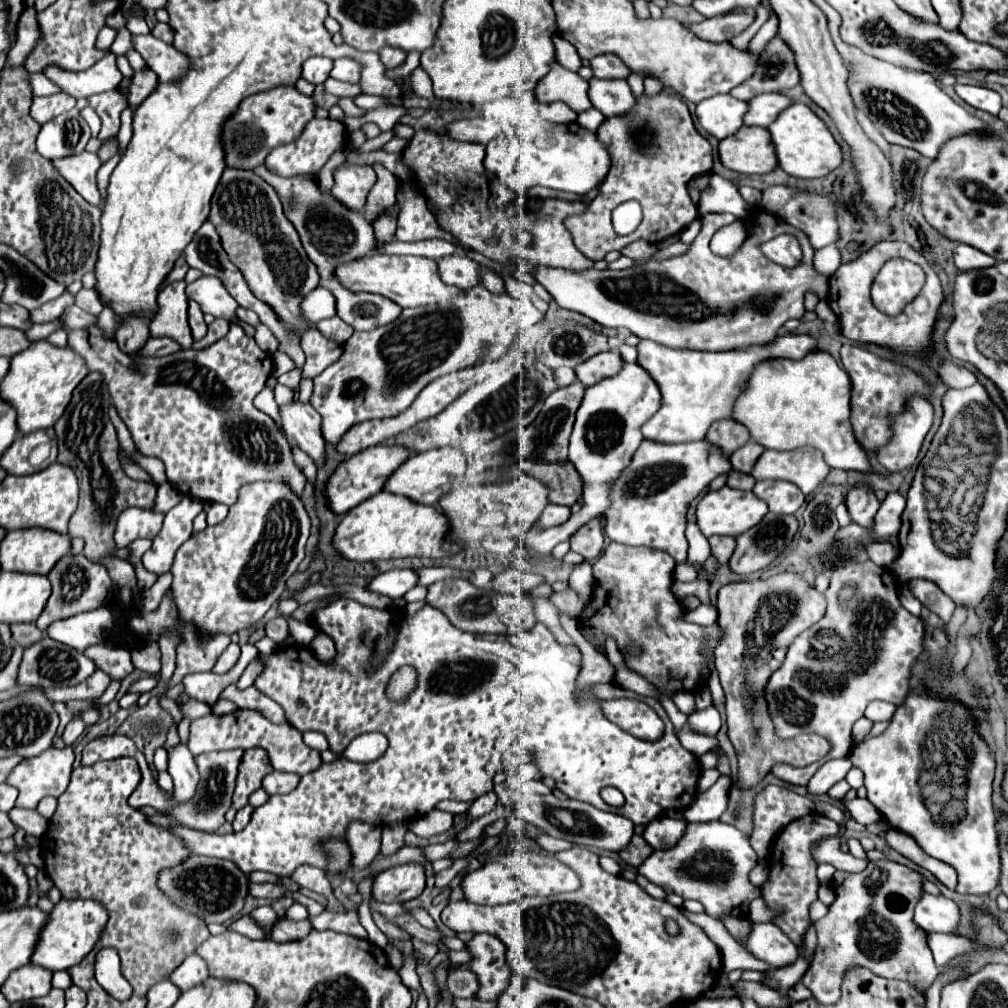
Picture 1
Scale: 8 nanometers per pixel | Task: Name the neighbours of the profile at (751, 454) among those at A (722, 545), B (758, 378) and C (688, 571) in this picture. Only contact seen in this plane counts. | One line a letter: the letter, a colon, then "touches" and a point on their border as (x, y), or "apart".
A: apart
B: touches (759, 443)
C: apart

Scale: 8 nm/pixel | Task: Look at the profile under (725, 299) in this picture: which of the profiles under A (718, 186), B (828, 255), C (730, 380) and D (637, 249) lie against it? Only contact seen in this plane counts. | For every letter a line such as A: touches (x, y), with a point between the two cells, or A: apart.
A: touches (722, 213)
B: touches (817, 269)
C: touches (706, 350)
D: touches (643, 260)

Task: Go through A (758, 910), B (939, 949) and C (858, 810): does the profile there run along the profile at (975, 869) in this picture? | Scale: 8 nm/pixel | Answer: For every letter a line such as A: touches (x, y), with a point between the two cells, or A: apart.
A: apart
B: apart
C: touches (874, 807)

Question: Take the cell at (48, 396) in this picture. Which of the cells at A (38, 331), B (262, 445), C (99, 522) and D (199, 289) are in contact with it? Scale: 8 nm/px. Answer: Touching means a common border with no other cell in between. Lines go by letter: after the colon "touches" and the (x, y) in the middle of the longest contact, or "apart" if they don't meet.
A: touches (39, 339)
B: touches (80, 355)
C: touches (71, 399)
D: apart

